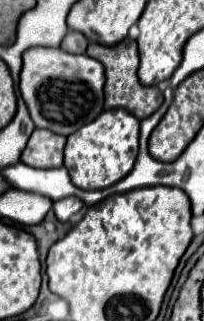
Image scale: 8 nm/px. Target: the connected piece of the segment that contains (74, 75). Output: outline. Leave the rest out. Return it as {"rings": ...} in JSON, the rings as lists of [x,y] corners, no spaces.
{"rings":[[[33,47],[23,53],[19,91],[35,127],[59,135],[75,133],[103,111],[103,85],[105,69],[89,55],[73,55],[49,47]]]}

